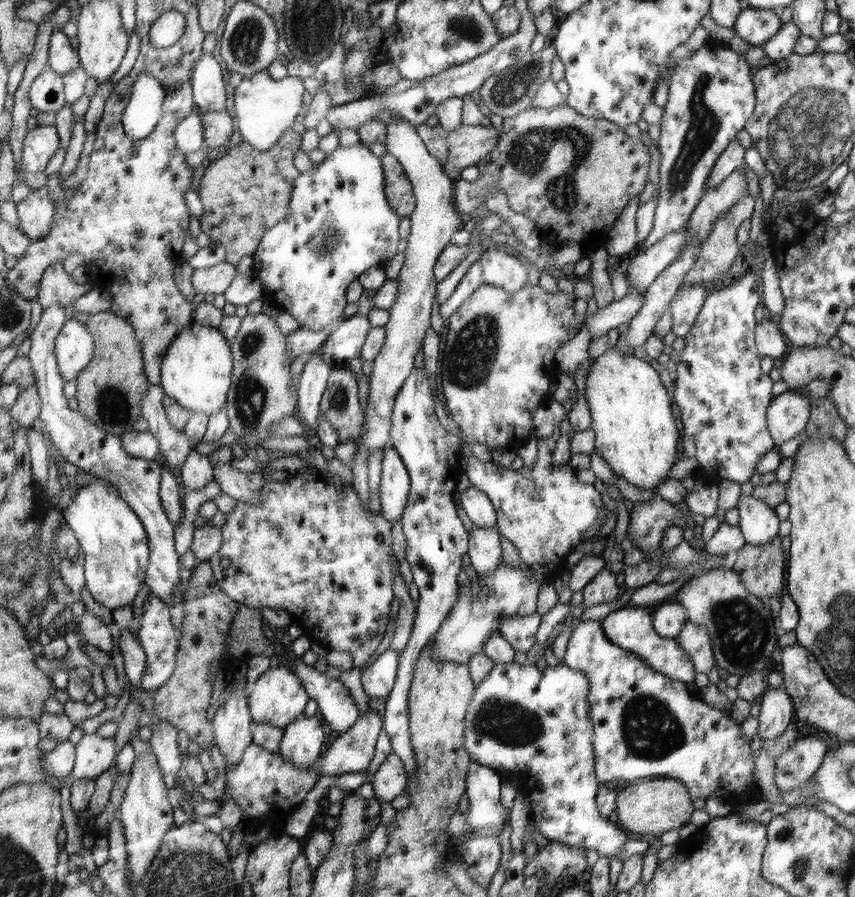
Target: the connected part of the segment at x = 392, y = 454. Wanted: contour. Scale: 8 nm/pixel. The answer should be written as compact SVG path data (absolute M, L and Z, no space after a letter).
M391 446L385 447L383 452L378 490L380 515L385 516L388 523L400 521L409 502L410 477L401 455Z

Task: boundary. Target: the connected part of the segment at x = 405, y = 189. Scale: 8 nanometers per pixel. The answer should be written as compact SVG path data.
M388 152L381 156L381 165L385 171L385 190L390 206L401 217L409 217L417 208L418 199L405 166Z

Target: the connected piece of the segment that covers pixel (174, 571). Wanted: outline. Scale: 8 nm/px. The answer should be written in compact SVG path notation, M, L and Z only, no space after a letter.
M50 305L43 310L40 322L29 336L31 348L28 358L36 377L37 393L41 398L41 428L60 456L75 464L79 470L107 480L142 520L149 539L149 566L144 582L152 595L163 599L170 606L174 585L180 580L181 563L174 548L174 529L177 527L168 520L159 495L162 466L156 460L147 461L130 456L121 447L119 436L100 430L78 411L68 407L68 399L62 391L65 381L59 374L55 355L55 340L65 322L65 308Z

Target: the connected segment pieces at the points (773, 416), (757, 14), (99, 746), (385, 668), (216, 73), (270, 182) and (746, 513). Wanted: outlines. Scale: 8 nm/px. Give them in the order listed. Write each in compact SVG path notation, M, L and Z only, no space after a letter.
M786 391L770 401L766 422L776 446L792 438L803 436L811 409L812 399L798 391Z
M743 6L733 30L747 43L762 45L774 37L782 25L779 11Z
M96 733L84 734L82 740L74 746L74 781L82 779L96 780L110 768L116 757L114 738L100 738Z
M389 650L370 664L362 674L363 691L372 698L386 698L397 677L399 659Z
M212 52L203 54L193 70L193 102L199 110L224 112L226 110L226 84L222 66Z
M292 129L281 136L278 144L270 150L256 150L246 141L236 147L228 148L226 155L210 163L198 186L198 194L204 207L204 215L200 219L202 233L210 236L212 242L219 243L225 249L225 262L236 267L243 256L252 257L258 250L262 238L269 233L273 226L287 220L289 216L289 202L295 181L301 176L294 166L294 156L300 150L300 133Z
M740 495L737 504L740 520L738 528L745 536L745 541L753 545L769 543L778 537L781 522L773 506L754 495Z

